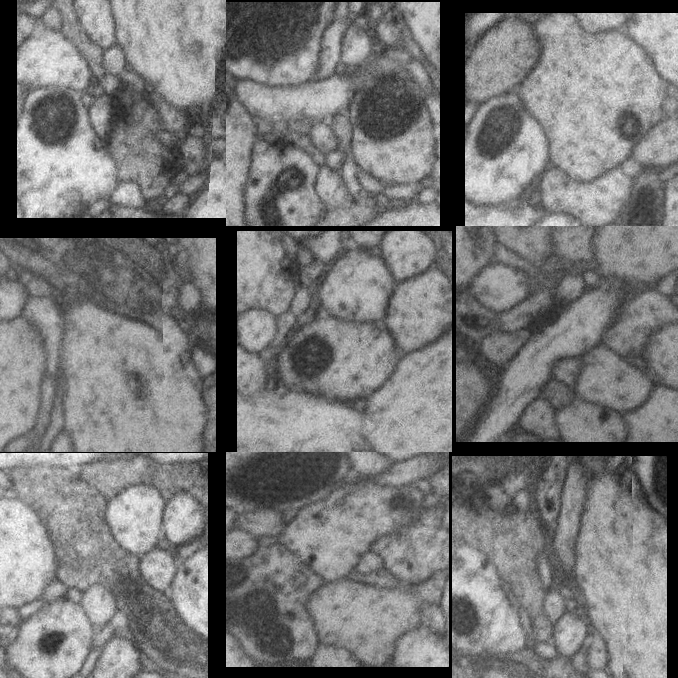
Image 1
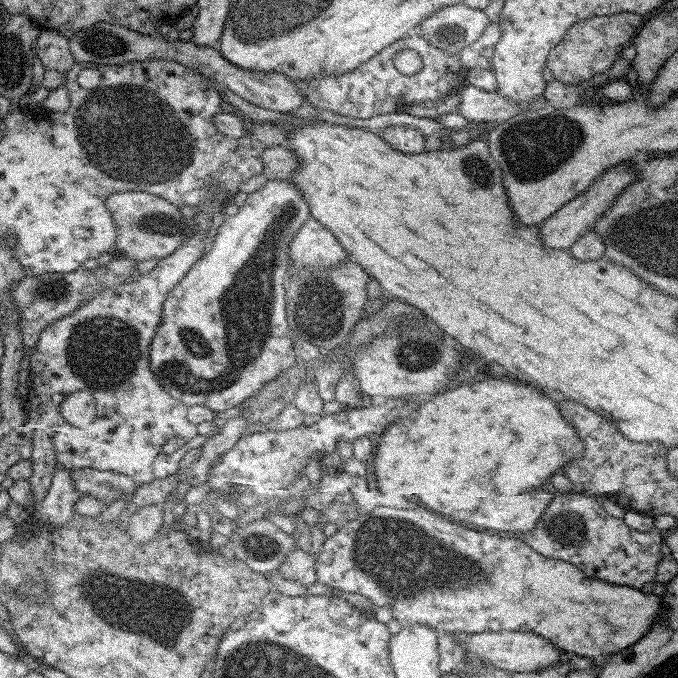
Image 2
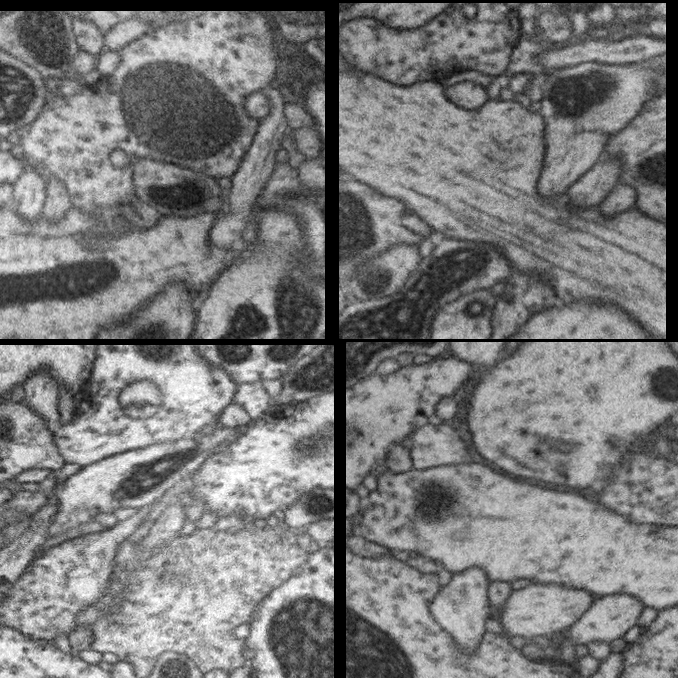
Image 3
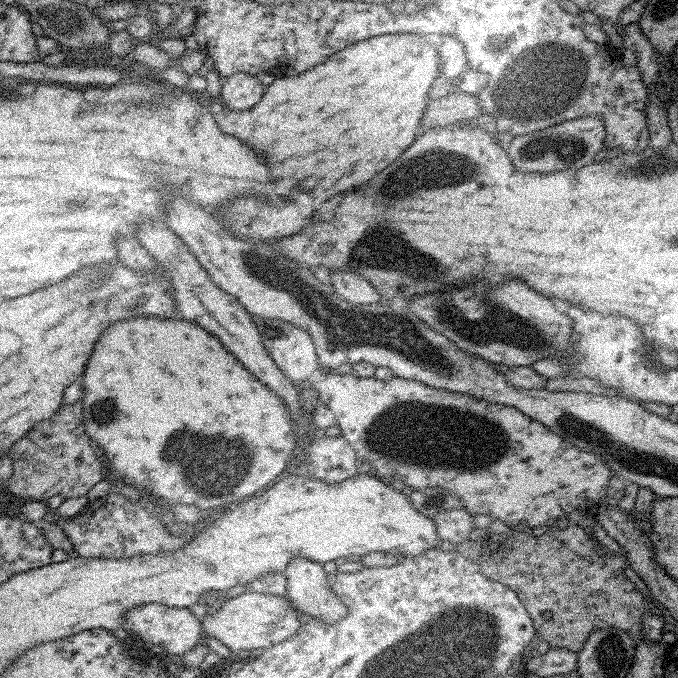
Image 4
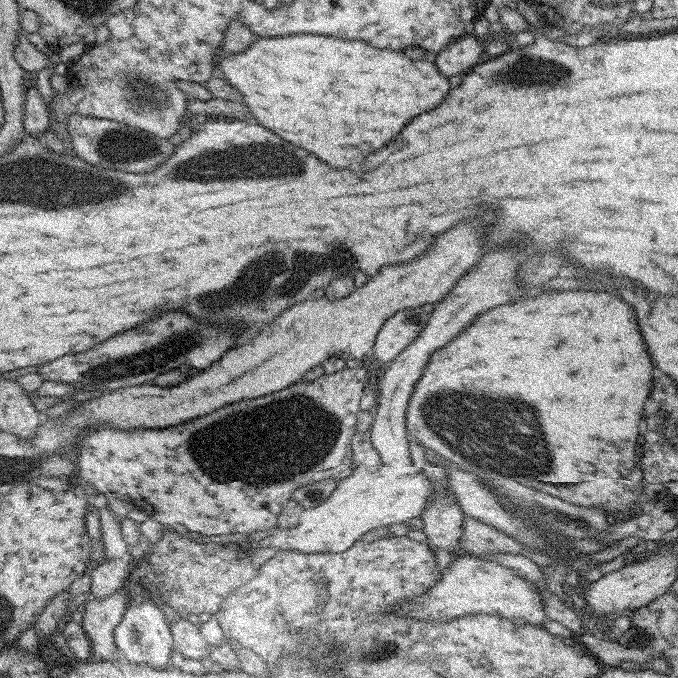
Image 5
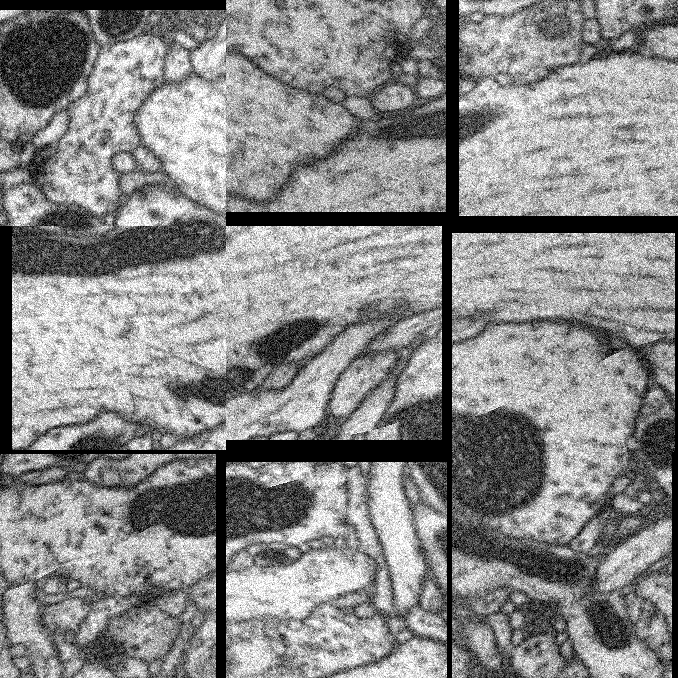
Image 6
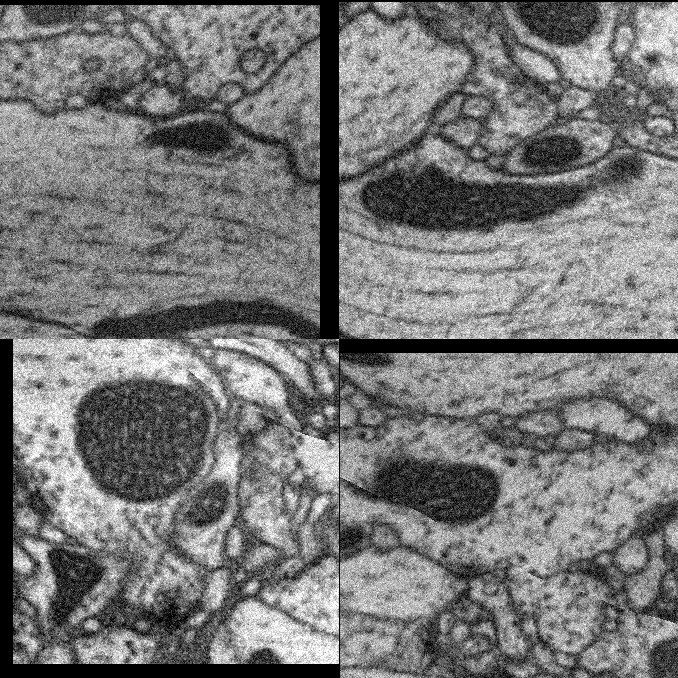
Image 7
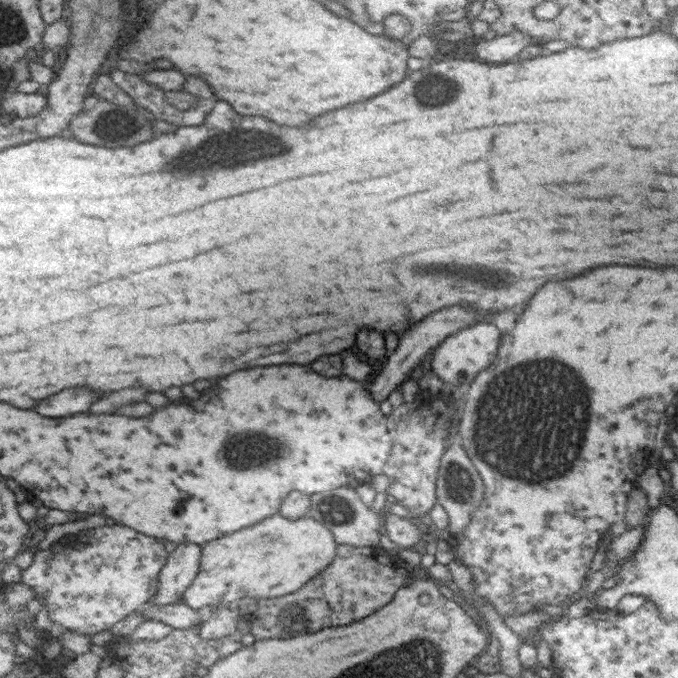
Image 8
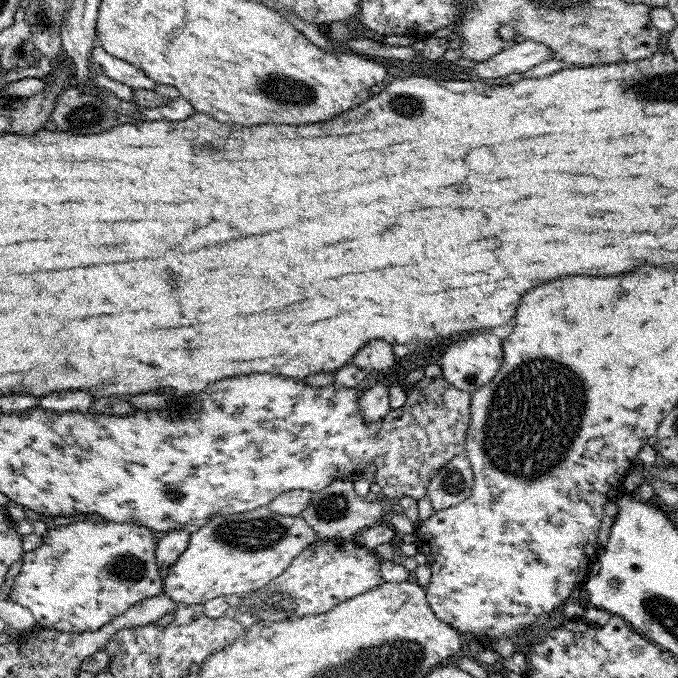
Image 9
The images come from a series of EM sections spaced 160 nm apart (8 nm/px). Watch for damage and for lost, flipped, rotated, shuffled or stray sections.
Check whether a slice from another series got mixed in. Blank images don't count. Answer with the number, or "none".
1

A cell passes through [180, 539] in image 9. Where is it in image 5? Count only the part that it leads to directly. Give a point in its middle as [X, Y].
[145, 638]

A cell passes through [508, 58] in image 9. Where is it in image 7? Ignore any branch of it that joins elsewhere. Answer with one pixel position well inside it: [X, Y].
[158, 101]

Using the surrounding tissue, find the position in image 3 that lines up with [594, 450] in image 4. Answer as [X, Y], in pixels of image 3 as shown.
[169, 482]

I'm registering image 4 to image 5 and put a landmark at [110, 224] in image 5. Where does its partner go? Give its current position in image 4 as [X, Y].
[585, 212]

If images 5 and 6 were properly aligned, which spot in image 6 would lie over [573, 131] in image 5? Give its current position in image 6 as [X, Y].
[525, 167]

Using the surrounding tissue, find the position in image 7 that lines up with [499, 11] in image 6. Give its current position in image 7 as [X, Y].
[70, 33]

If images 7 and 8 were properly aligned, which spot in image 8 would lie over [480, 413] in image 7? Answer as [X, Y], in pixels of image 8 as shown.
[219, 368]

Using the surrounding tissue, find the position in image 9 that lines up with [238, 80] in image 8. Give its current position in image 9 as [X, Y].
[219, 89]

